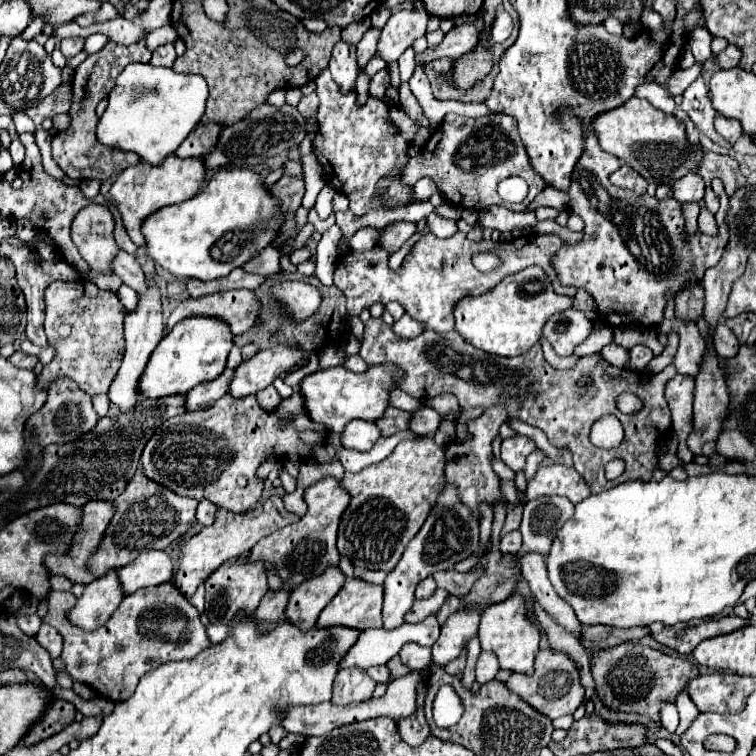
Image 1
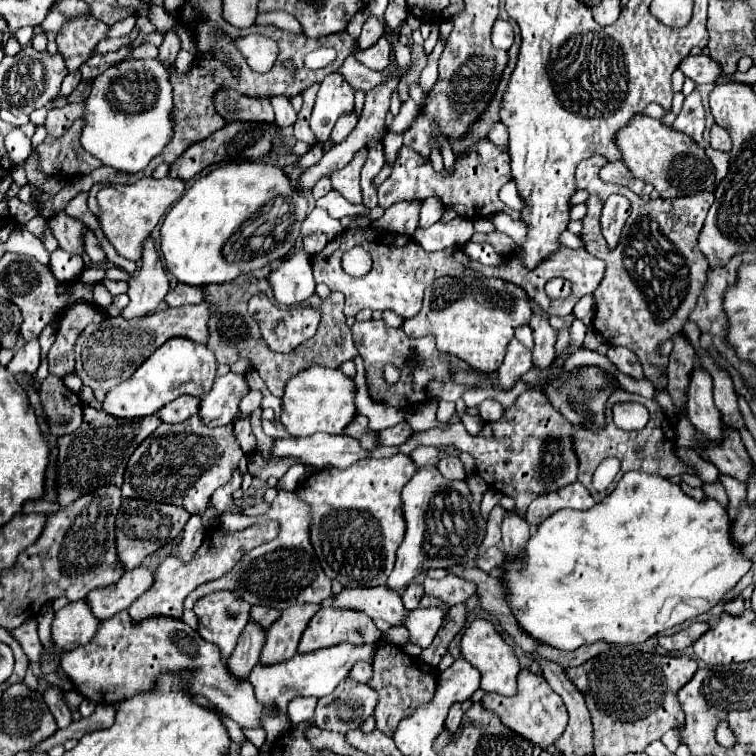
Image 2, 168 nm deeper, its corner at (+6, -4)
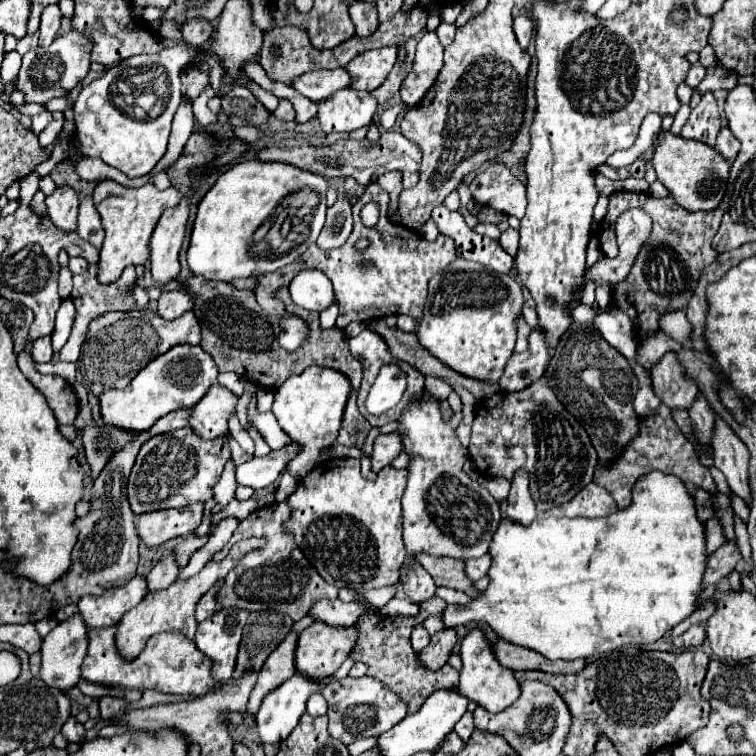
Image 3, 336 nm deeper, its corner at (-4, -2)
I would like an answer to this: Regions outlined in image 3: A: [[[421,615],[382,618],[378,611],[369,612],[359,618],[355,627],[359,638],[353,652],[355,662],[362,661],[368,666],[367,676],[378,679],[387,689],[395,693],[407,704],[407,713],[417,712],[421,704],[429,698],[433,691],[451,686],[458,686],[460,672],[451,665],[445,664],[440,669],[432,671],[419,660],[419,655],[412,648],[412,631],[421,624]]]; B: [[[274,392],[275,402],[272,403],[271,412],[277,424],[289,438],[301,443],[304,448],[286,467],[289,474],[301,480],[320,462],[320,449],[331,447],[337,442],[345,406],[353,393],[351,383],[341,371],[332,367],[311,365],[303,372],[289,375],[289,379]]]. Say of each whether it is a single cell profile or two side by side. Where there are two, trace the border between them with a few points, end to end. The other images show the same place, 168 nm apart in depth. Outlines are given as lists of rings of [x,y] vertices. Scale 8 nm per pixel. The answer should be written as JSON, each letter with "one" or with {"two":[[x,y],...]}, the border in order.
{"A":"one","B":"one"}

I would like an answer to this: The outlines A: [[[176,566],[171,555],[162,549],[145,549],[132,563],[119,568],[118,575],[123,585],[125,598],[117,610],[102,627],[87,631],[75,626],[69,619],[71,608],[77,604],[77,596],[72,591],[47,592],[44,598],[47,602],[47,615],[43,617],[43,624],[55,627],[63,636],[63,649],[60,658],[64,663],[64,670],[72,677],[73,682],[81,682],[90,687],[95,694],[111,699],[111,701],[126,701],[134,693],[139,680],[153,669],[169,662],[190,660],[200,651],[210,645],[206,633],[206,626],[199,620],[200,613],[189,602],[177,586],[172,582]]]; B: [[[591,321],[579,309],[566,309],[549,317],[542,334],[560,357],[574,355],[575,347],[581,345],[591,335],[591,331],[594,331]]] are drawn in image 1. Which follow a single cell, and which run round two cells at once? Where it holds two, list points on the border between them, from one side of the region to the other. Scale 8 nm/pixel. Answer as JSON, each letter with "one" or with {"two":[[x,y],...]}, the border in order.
{"A":{"two":[[171,581],[167,580],[158,584],[144,586],[125,596]]},"B":"one"}

